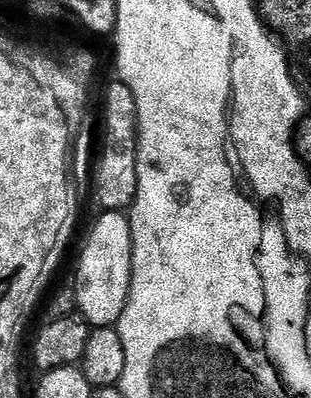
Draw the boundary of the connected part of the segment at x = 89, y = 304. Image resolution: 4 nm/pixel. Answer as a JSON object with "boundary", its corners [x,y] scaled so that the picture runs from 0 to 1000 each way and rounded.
{"boundary":[[[328,533],[318,540],[277,598],[277,621],[251,648],[251,691],[232,706],[251,756],[248,786],[302,824],[379,812],[412,764],[424,704],[424,583],[415,545],[392,533]]]}

